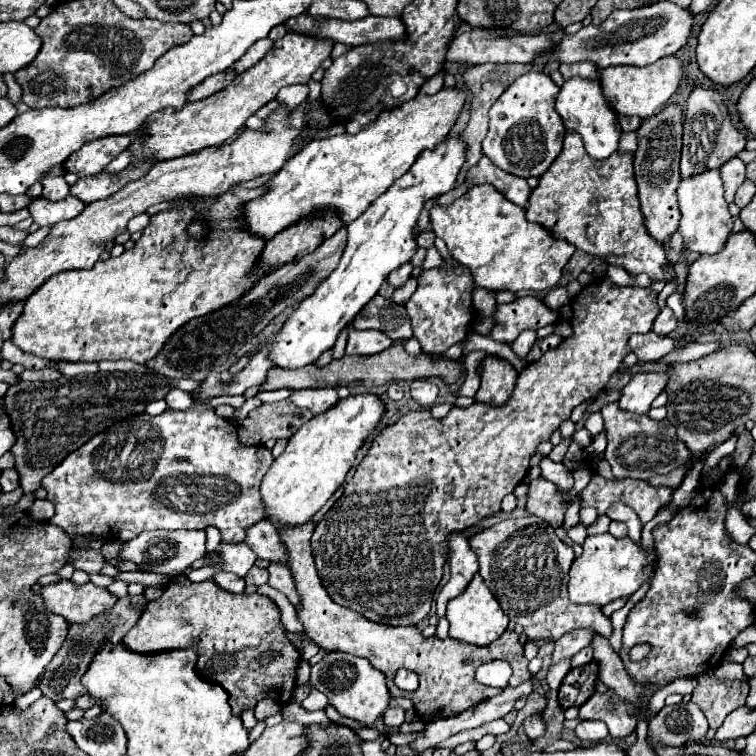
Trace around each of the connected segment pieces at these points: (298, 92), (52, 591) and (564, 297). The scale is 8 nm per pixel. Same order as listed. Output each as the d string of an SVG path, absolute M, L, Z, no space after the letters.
M292 85L284 87L278 93L276 99L283 102L289 111L294 111L296 108L308 98L308 85Z
M60 580L42 588L42 600L48 612L66 618L68 624L76 624L88 622L94 616L110 610L118 598L92 582L78 586L70 580Z
M566 286L552 288L552 290L548 292L548 296L544 298L544 302L546 302L546 306L548 306L548 308L560 310L560 306L564 306L564 304L568 304L568 302L570 302L570 296L568 296L568 290L566 290Z

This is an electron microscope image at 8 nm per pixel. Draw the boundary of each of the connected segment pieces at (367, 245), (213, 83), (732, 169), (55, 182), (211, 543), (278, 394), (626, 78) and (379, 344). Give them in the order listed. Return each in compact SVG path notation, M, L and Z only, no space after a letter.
M446 138L434 152L424 152L416 164L396 180L386 194L382 194L370 208L348 224L348 244L338 268L314 290L314 294L302 300L288 316L284 326L274 338L268 360L276 368L294 370L314 364L322 352L330 350L338 334L354 320L354 316L378 294L386 276L408 262L416 252L414 224L422 204L428 198L438 198L456 186L458 168L462 168L464 152L460 138Z
M226 70L226 72L214 74L214 76L206 78L206 80L204 80L196 90L194 90L194 94L189 94L189 100L204 100L204 98L208 98L208 96L212 96L212 94L224 90L224 88L226 88L234 78L236 78L236 72L234 72L234 70Z
M734 158L734 160L728 160L722 168L720 168L720 178L724 182L724 198L728 202L734 200L734 194L738 190L738 186L742 184L742 160L740 158Z
M48 176L42 180L42 196L46 196L48 200L62 200L68 196L68 184L64 180L64 176Z
M212 526L205 530L206 533L206 551L207 553L215 552L220 544L221 534L217 528Z
M281 388L280 390L274 391L260 391L256 397L258 397L264 403L272 403L289 398L292 394L293 389Z
M676 56L662 58L650 66L614 66L602 70L602 90L610 106L622 116L654 116L666 106L682 80L682 62Z
M350 330L346 354L354 356L372 356L392 346L392 340L378 330Z

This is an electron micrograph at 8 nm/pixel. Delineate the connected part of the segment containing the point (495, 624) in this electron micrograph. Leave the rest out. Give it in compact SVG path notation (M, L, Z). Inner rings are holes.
M474 576L474 580L470 582L470 588L466 588L466 592L462 596L456 596L454 600L450 600L448 610L446 610L446 618L450 622L448 636L458 642L468 642L474 646L492 644L496 638L502 636L502 632L508 628L508 622L510 622L508 616L504 614L504 610L500 608L498 600L486 588L486 584L482 582L480 576Z

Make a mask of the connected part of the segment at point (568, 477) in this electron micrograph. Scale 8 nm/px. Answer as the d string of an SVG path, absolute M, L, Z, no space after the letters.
M548 456L542 458L542 462L540 462L540 470L542 470L540 476L546 478L546 480L550 480L550 482L554 482L556 488L558 488L558 492L568 492L568 490L572 488L572 484L574 484L572 472L570 472L564 464L556 464L556 462L552 462Z

